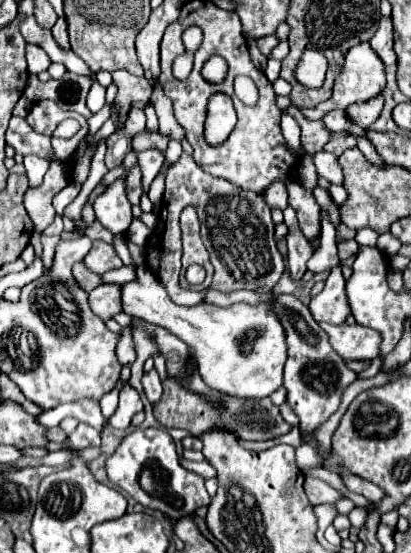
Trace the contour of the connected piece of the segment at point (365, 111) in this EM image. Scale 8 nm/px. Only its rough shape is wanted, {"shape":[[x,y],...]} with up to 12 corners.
{"shape":[[383,96],[347,108],[349,122],[367,128],[383,108]]}

